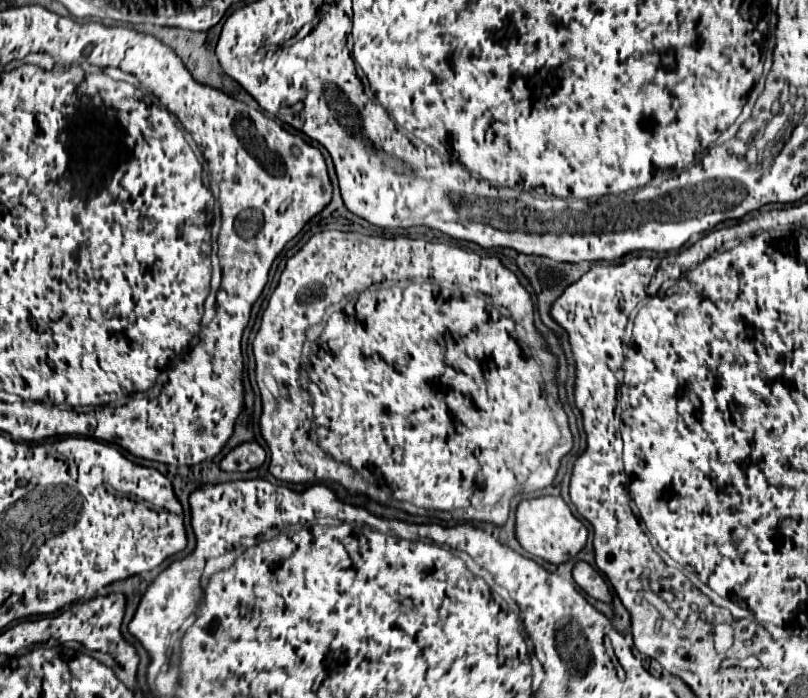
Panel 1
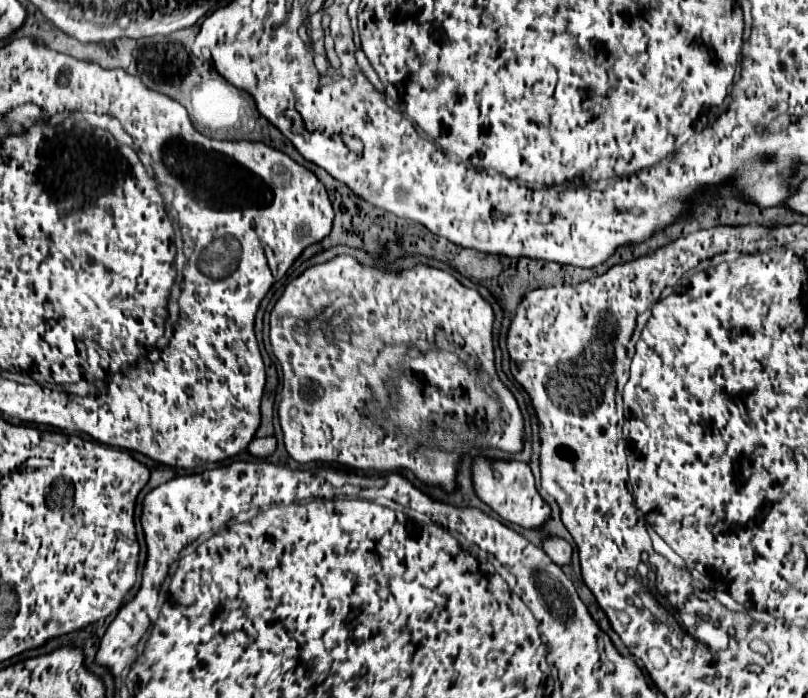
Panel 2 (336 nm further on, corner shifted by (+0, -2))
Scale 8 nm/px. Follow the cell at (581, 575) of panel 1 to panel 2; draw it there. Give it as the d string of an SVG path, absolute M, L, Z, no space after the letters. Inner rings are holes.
M553 537L553 539L547 539L547 541L543 543L543 549L545 549L545 553L551 557L553 563L557 563L557 565L569 565L569 563L571 563L571 553L573 553L573 549L571 549L571 545L569 545L567 541Z

